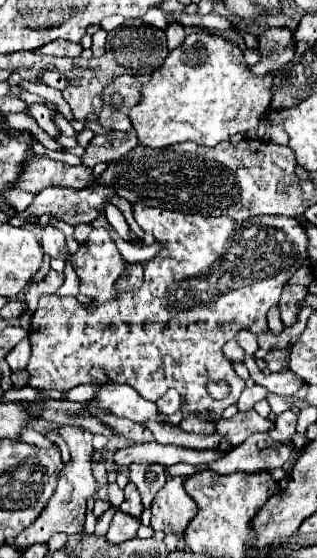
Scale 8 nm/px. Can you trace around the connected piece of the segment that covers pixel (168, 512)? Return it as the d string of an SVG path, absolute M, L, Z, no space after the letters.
M166 475L166 485L152 501L152 527L162 533L184 533L198 507L184 491L186 477Z

